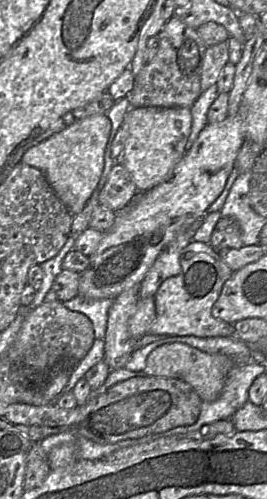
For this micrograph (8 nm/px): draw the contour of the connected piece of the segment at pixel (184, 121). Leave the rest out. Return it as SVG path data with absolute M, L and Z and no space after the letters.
M131 107L122 122L126 130L123 153L116 159L130 173L138 191L144 192L166 181L184 156L191 132L192 116L187 107Z

